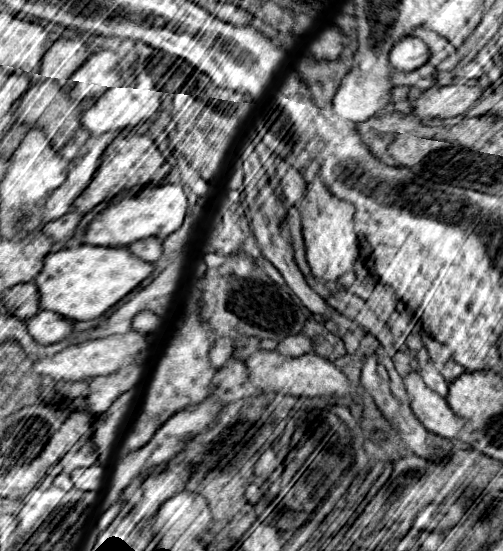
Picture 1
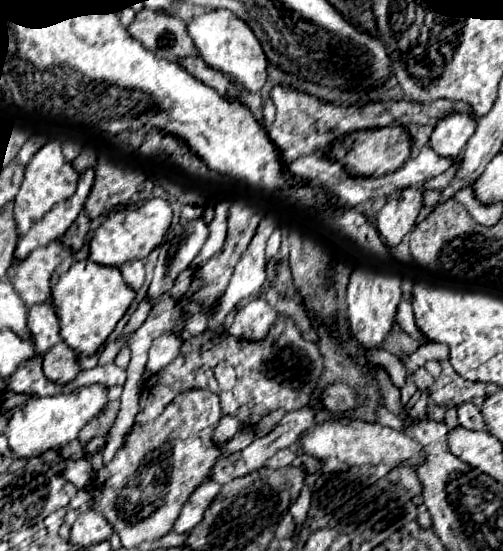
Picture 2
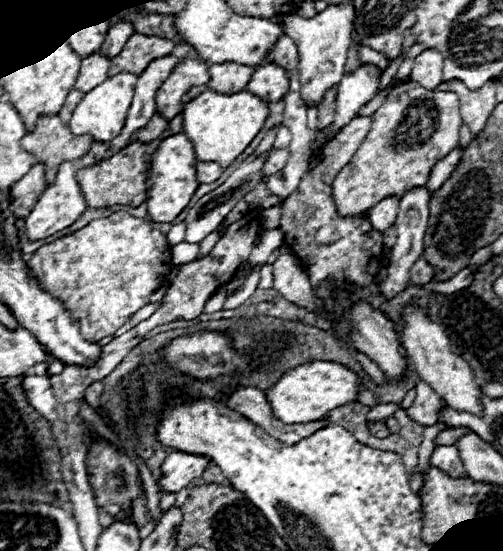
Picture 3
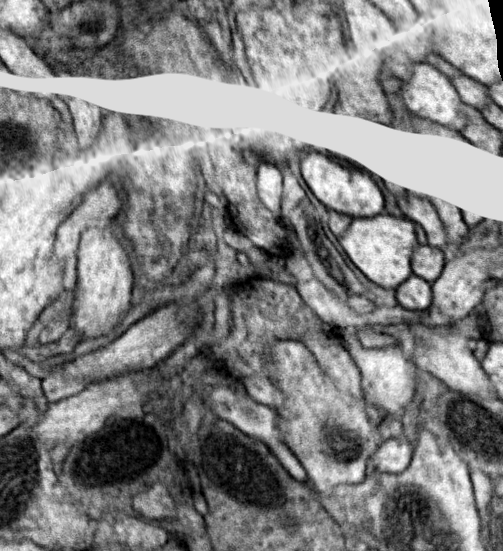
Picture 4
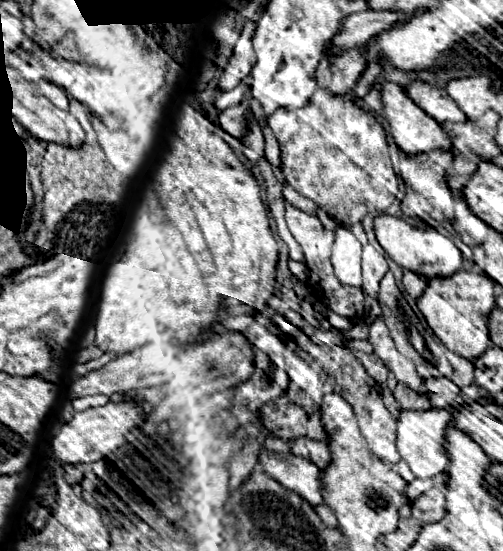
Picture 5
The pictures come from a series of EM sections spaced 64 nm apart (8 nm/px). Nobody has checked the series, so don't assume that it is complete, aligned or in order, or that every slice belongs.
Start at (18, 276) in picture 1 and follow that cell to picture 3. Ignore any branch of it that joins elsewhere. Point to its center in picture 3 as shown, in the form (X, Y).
(189, 73)

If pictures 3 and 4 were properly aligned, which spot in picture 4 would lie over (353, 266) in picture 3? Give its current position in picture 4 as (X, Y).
(217, 335)

